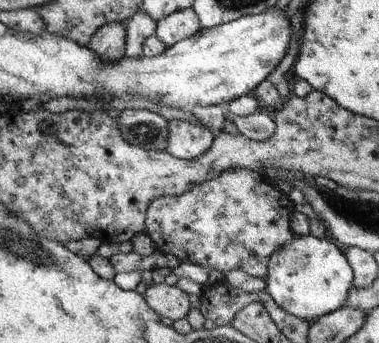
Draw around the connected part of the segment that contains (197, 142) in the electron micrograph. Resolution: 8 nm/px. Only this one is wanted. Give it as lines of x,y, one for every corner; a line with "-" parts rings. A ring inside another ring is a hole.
174,119
170,122
170,141
167,151
178,159
192,161
207,153
215,137
201,125

